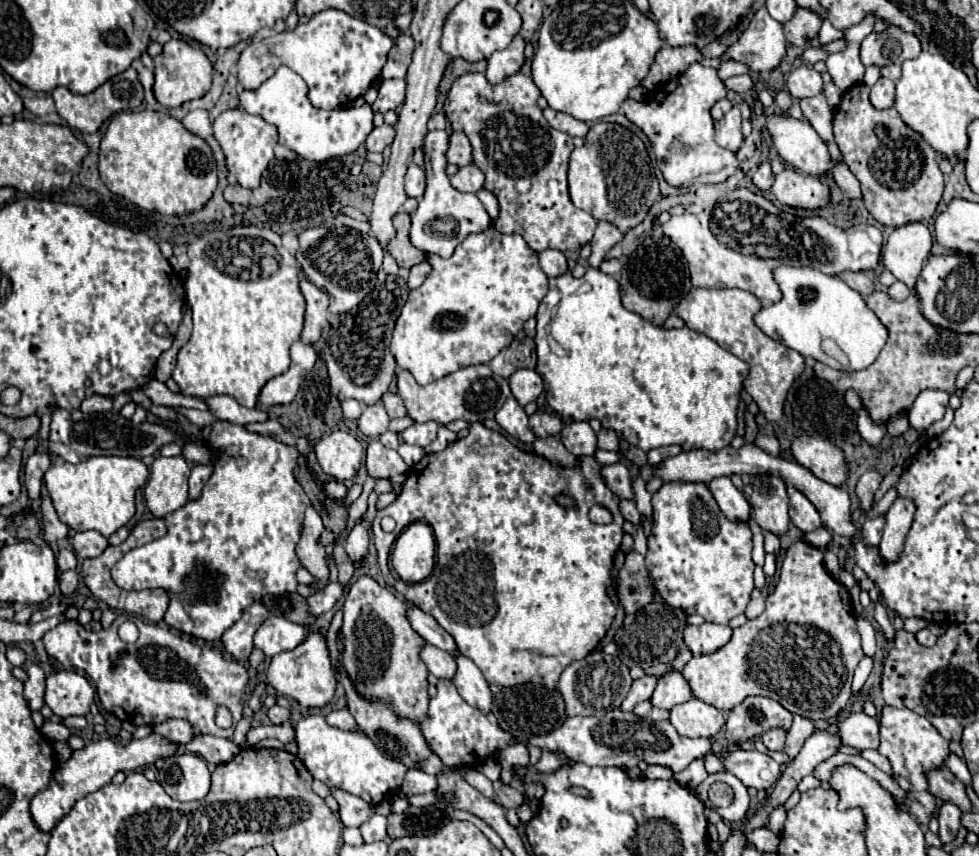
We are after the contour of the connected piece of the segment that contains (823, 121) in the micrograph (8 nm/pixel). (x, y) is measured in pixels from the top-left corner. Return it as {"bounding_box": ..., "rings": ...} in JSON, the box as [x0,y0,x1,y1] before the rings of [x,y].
{"bounding_box":[799,95,833,141],"rings":[[[823,95],[817,97],[809,97],[809,99],[801,99],[799,101],[805,117],[811,121],[813,129],[819,133],[821,139],[825,141],[833,141],[833,129],[831,129],[831,107],[827,105]]]}

